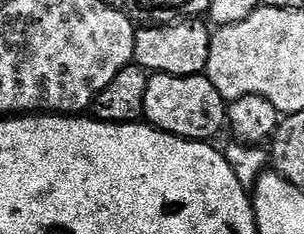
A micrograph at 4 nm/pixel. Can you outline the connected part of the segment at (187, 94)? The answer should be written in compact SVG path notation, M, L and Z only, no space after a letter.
M150 74L147 81L147 93L143 96L143 119L151 127L165 131L180 139L194 141L213 141L213 138L227 127L227 100L221 96L219 89L211 85L208 75L154 75Z

